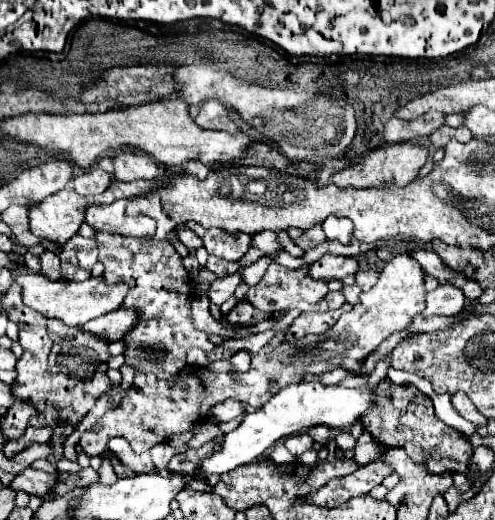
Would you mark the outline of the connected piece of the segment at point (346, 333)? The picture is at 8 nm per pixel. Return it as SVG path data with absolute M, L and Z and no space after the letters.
M399 253L385 263L377 285L367 293L361 293L353 311L343 313L339 321L325 335L321 335L321 339L319 335L305 335L291 345L281 341L281 345L269 357L263 351L251 353L251 371L263 371L263 379L269 379L269 383L279 389L301 381L305 373L323 373L337 367L345 367L351 371L351 375L359 375L365 359L391 333L405 329L411 319L423 311L423 303L423 269L411 255Z

